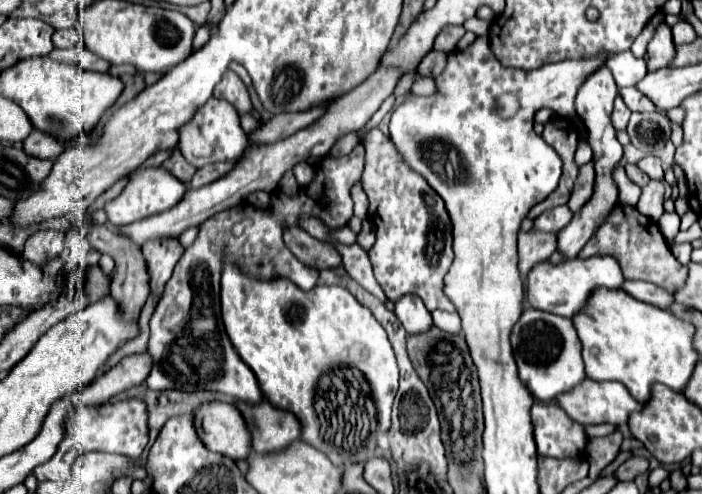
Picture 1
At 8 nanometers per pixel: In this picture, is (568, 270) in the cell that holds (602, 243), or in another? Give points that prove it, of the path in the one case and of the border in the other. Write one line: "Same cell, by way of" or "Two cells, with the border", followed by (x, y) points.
Two cells, with the border (578, 257), (586, 259), (592, 256), (611, 256), (620, 265), (625, 279)

